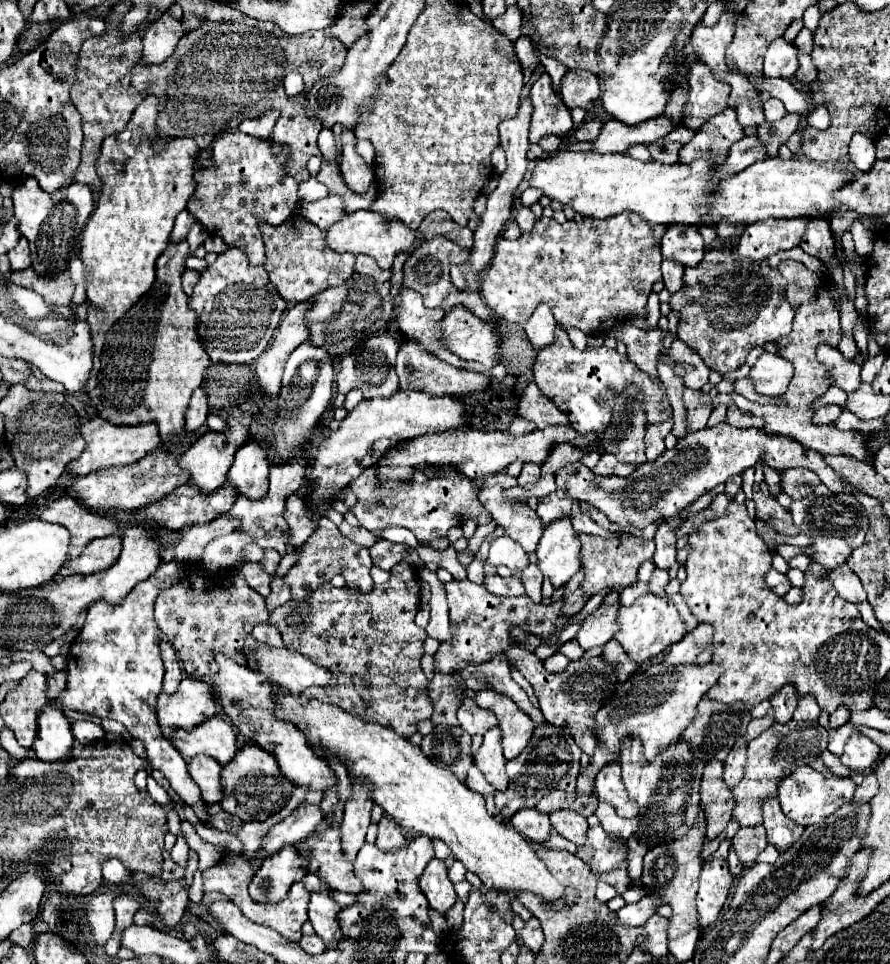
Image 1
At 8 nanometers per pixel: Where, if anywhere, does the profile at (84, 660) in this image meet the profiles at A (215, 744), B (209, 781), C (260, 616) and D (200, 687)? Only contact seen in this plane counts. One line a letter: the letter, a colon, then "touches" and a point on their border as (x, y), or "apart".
A: touches (176, 749)
B: touches (196, 784)
C: touches (154, 615)
D: touches (157, 720)

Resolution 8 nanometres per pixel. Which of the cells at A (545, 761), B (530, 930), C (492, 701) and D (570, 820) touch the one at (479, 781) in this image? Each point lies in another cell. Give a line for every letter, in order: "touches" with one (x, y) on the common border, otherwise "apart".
A: touches (495, 803)
B: apart
C: apart
D: apart

